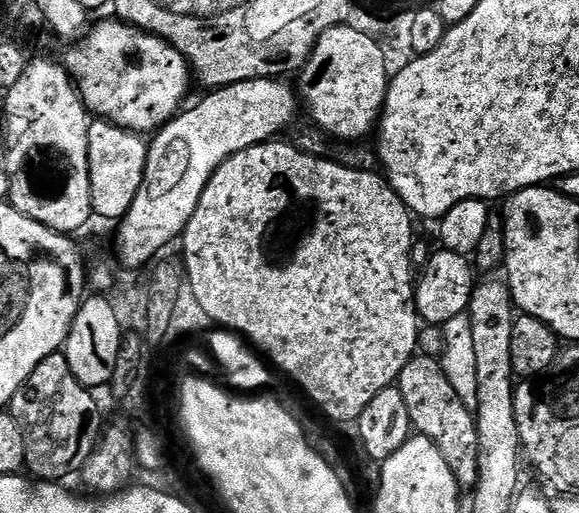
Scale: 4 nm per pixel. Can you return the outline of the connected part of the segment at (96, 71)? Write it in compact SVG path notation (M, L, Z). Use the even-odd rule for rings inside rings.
M112 21L94 25L84 38L70 45L63 65L75 80L77 93L90 115L142 136L152 135L177 117L186 105L191 83L189 62L157 35L128 22Z

